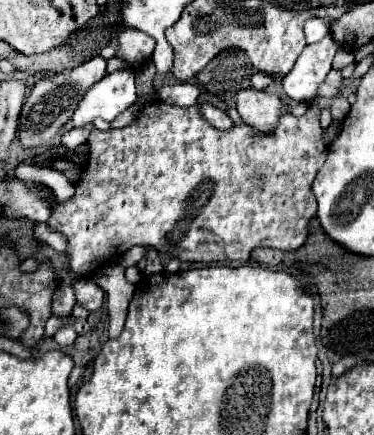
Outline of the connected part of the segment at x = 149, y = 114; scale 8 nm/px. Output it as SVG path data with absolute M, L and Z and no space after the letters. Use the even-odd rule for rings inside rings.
M162 100L150 102L140 116L126 128L110 128L106 132L102 130L92 130L88 136L88 146L90 146L90 160L88 166L80 178L80 182L76 184L76 194L72 200L58 204L52 212L52 218L48 222L48 226L52 230L58 230L66 236L68 240L68 250L66 250L66 258L68 258L68 266L70 270L80 276L80 278L90 278L94 276L102 266L110 264L130 250L136 244L144 244L144 246L152 246L158 252L170 254L178 260L186 260L186 262L240 262L246 264L250 258L250 252L254 248L260 246L268 246L268 248L278 248L278 250L296 250L300 248L306 238L308 238L308 222L310 218L316 216L316 198L312 192L312 182L318 174L318 170L322 168L322 162L326 160L326 144L322 140L322 128L320 128L320 120L318 120L318 108L316 110L308 110L306 114L292 116L288 112L282 112L282 118L278 122L278 128L274 130L274 134L262 136L256 130L252 130L250 126L244 124L234 124L234 130L222 132L222 130L214 130L214 126L210 126L206 122L206 118L202 116L198 106L174 106L174 104L166 104Z

